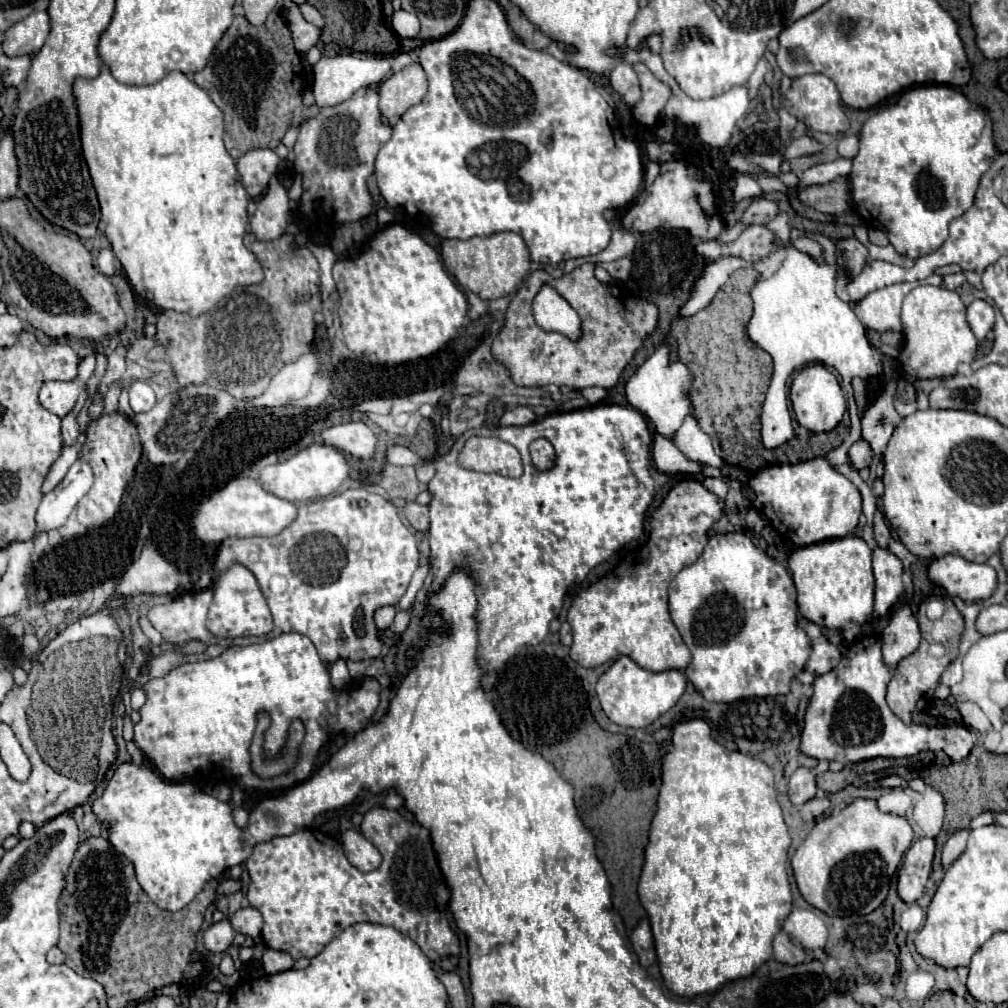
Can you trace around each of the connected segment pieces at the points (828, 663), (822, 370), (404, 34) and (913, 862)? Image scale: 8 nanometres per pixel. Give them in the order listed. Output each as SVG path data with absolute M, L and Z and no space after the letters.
M798 616L800 626L810 634L810 638L814 640L814 650L806 662L806 672L810 674L826 674L828 670L832 670L838 662L840 662L840 650L836 646L832 646L824 634L820 634L820 626L806 620L804 616Z
M812 364L794 378L792 388L790 388L790 398L792 398L792 408L796 414L796 420L812 432L832 430L846 412L846 398L840 390L840 384L838 384L836 376L822 364Z
M398 10L392 16L392 28L400 38L416 38L420 30L420 22L414 14L408 14L406 10Z
M920 838L904 854L902 870L898 874L898 896L910 904L922 898L934 858L934 840Z

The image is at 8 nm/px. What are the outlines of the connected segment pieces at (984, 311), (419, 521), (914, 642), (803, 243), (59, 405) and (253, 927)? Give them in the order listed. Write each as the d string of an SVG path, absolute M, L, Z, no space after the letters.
M974 300L966 308L966 320L978 340L984 340L994 326L994 308L986 300Z
M406 502L404 506L404 516L408 518L408 522L418 530L418 532L426 532L428 530L428 506L420 506L416 502Z
M902 606L882 630L882 660L894 668L920 644L920 628L908 606Z
M798 238L798 240L794 240L794 246L798 250L804 250L804 252L812 254L812 256L820 256L820 252L822 252L822 248L814 240L810 240L810 238Z
M88 356L86 360L80 362L78 376L74 380L68 380L68 382L60 382L60 380L42 382L40 394L38 394L40 404L46 410L50 410L52 414L60 416L60 418L66 416L74 408L74 404L78 400L78 394L86 386L86 380L90 378L92 372L94 372L94 356Z
M252 906L240 908L236 914L230 916L230 922L232 922L232 926L234 926L236 932L242 932L242 934L254 938L256 946L262 946L260 932L262 932L264 920L262 920L262 914L256 908L252 908Z

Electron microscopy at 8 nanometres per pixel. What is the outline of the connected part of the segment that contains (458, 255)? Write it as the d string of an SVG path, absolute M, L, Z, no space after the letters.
M498 232L486 238L444 240L442 258L456 282L460 282L464 290L478 294L482 300L496 300L514 292L530 272L528 246L516 232Z

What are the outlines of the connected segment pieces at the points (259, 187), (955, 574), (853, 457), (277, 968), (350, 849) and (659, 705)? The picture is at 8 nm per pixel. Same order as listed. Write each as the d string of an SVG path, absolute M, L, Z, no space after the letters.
M252 150L236 162L244 188L252 198L258 198L264 192L264 186L268 186L268 178L276 172L278 164L280 158L274 150Z
M946 554L928 564L930 582L942 586L950 596L978 602L996 590L996 570L990 564L968 562L962 556Z
M864 440L854 442L852 448L848 450L848 458L850 458L850 466L852 466L854 470L868 468L870 462L872 462L872 450L870 450L870 444L864 442Z
M264 948L264 952L262 952L262 964L264 964L264 970L268 974L278 974L278 972L290 970L292 964L294 964L294 960L292 960L292 956L288 952Z
M348 830L348 832L342 834L342 846L344 846L348 862L352 866L356 866L358 870L370 872L370 870L376 870L382 862L382 856L380 856L378 848L372 846L372 842L368 842L356 830Z
M620 656L616 662L612 662L612 666L606 668L606 672L596 682L596 694L600 698L606 716L614 724L630 726L630 728L644 728L652 724L658 716L668 712L672 704L678 702L678 698L684 694L684 688L686 688L686 678L680 670L648 672L628 656Z

